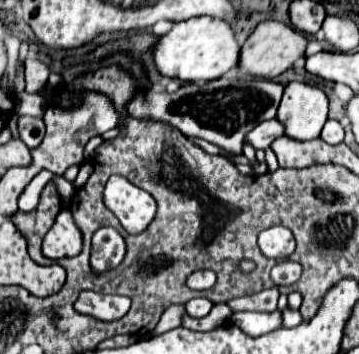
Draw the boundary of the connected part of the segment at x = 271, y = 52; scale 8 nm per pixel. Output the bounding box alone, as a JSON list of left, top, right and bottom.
[239,20,309,80]

